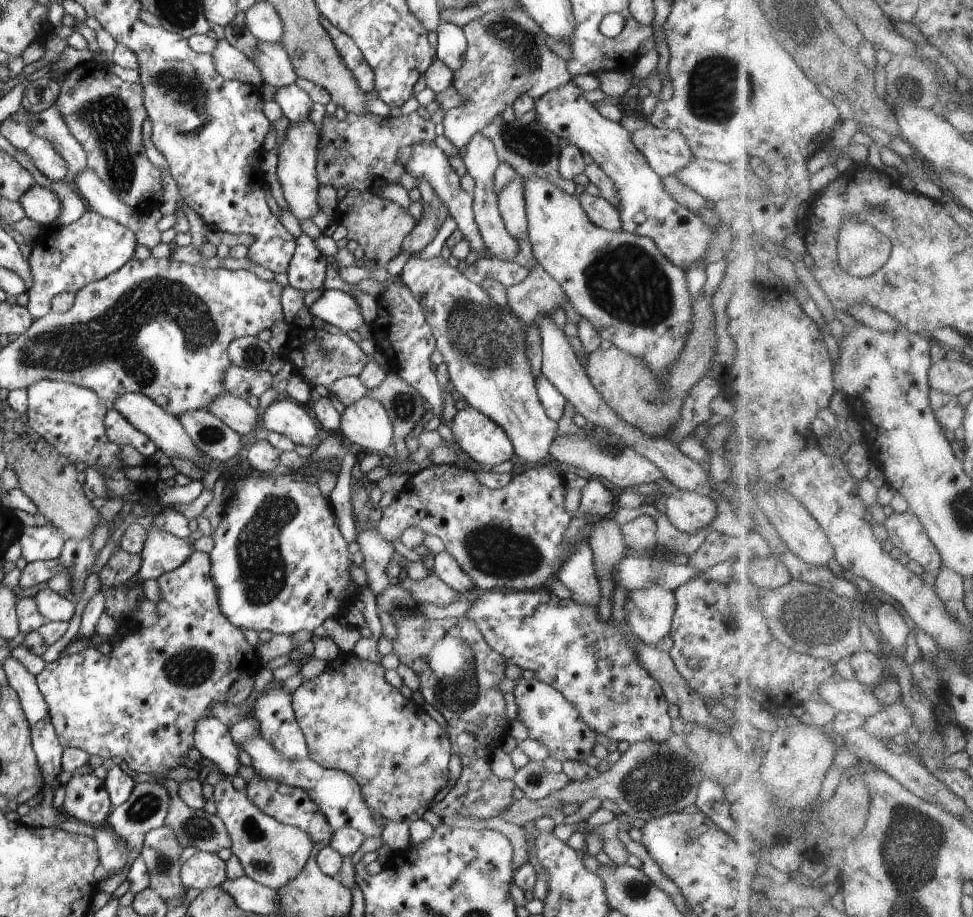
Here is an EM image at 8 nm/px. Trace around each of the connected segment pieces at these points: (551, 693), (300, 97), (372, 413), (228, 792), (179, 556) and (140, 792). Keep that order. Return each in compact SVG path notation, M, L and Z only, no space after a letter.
M536 678L516 680L514 692L515 702L518 705L517 719L526 726L528 737L538 740L546 746L549 756L556 760L576 760L583 763L587 756L592 754L596 741L596 732L586 724L573 704L570 704L564 695L553 689L549 684L538 681Z
M298 85L277 88L273 100L281 106L290 123L310 121L310 107L314 102Z
M366 396L349 404L341 413L339 432L344 441L360 452L384 454L384 450L393 443L394 428L386 409L373 398Z
M221 778L216 785L215 800L217 815L221 817L231 838L231 851L242 863L246 876L254 882L279 889L296 878L317 847L311 836L300 827L285 825L265 815L249 798L246 792L232 787L230 778Z
M146 523L146 526L148 536L140 554L141 567L126 582L128 588L150 578L157 579L177 569L191 554L196 552L190 539L174 536L162 529L155 529L149 523Z
M156 780L149 783L135 783L128 800L114 807L111 814L105 818L105 823L110 825L113 832L125 841L130 850L130 864L141 856L146 833L165 824L169 802L168 791Z

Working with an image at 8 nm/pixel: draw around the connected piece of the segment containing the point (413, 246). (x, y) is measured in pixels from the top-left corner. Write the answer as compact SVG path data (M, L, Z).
M417 180L419 181L417 188L420 190L423 210L410 234L404 238L403 252L409 256L418 255L421 250L424 250L434 240L439 230L438 213L441 200L434 192L433 186L428 184L428 181Z

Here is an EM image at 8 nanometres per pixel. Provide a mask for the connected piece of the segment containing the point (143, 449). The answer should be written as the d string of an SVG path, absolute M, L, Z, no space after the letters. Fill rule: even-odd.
M108 407L103 423L106 436L111 443L116 443L120 447L130 445L144 457L152 457L159 449L149 436L132 426L117 410Z

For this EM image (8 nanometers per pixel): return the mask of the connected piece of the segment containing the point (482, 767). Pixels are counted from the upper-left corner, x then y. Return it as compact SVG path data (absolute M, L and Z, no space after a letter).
M422 614L406 615L396 626L397 637L390 639L393 652L400 663L418 675L420 694L425 702L444 716L452 754L457 754L463 764L460 779L442 800L433 802L429 810L447 818L455 813L478 820L499 816L514 800L512 790L517 788L512 780L500 780L490 767L494 750L501 748L502 741L509 736L506 702L498 689L508 666L505 658L490 648L480 629L466 617L428 619Z

